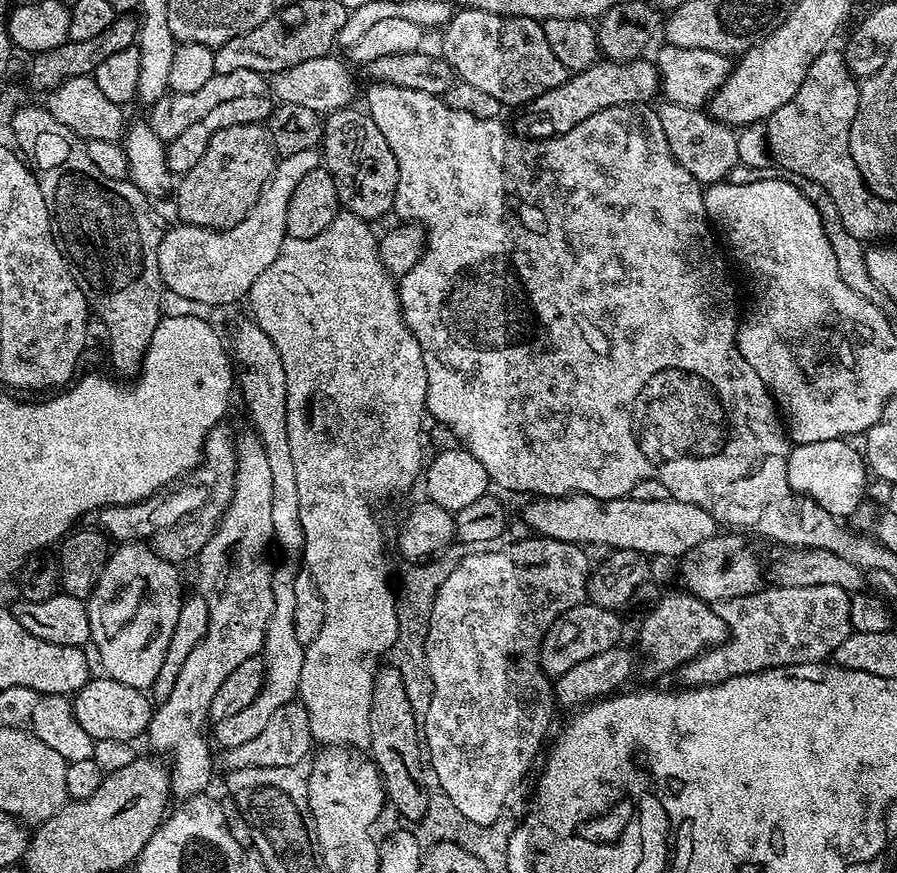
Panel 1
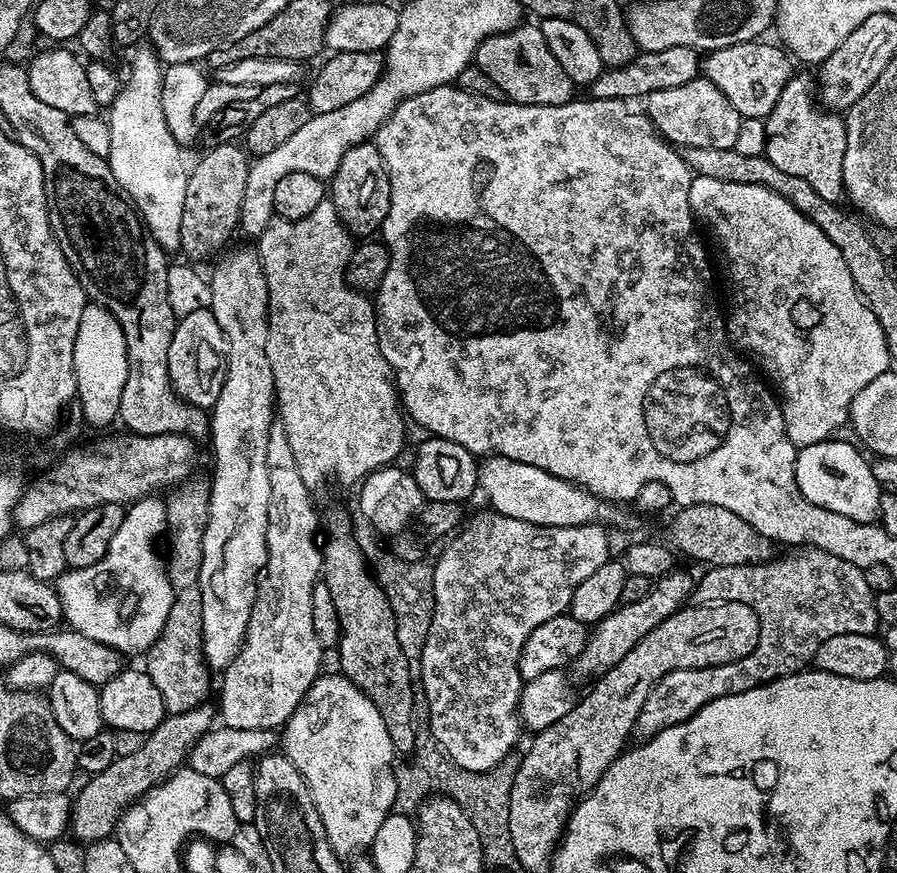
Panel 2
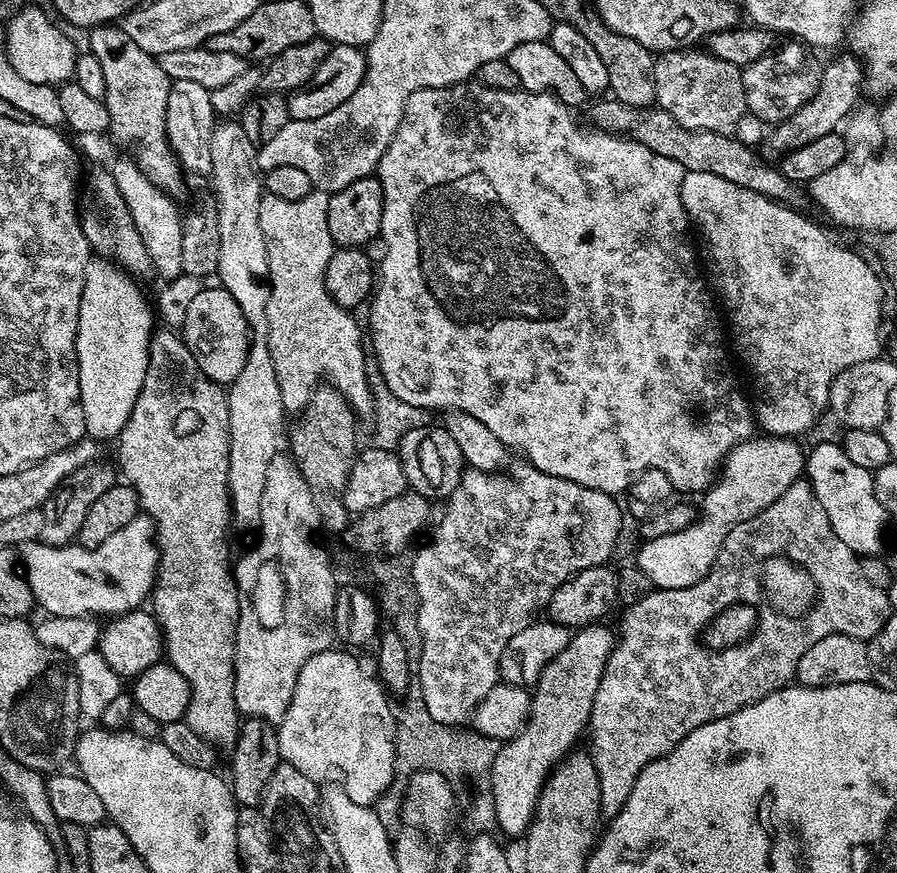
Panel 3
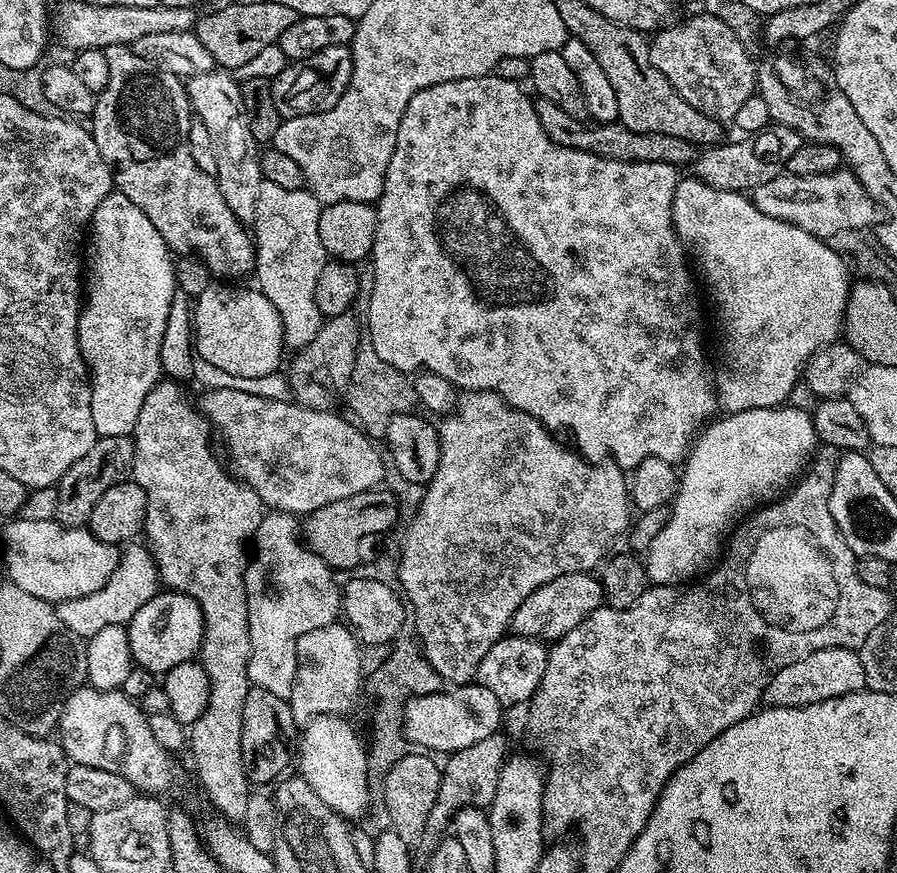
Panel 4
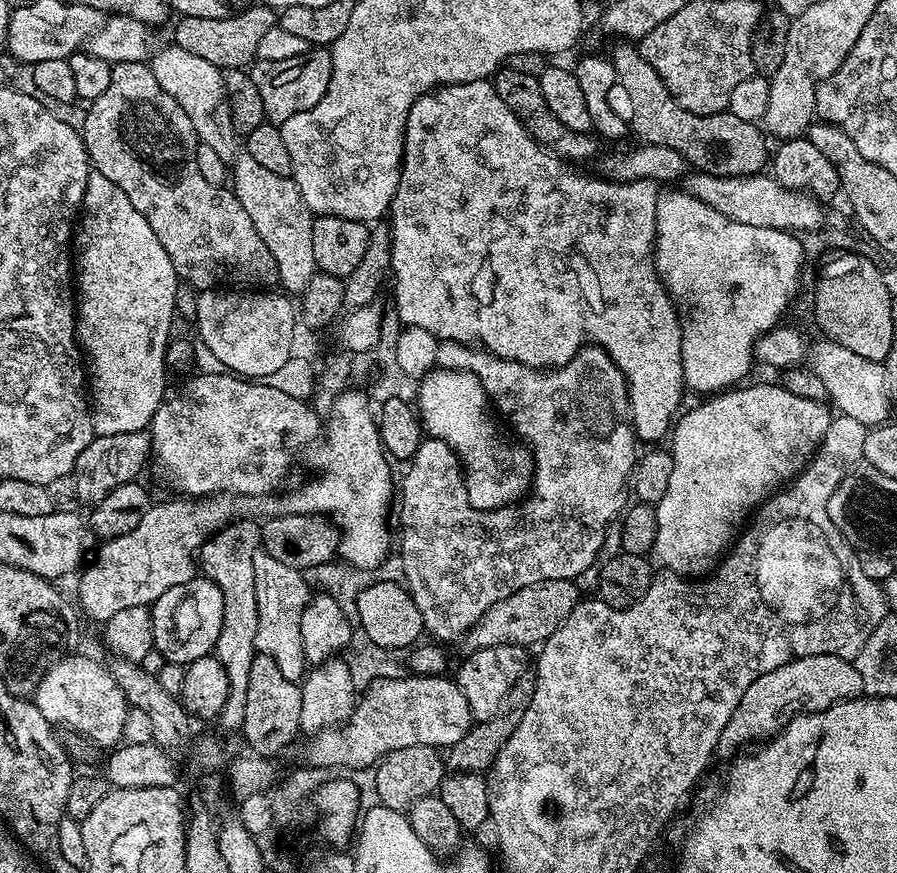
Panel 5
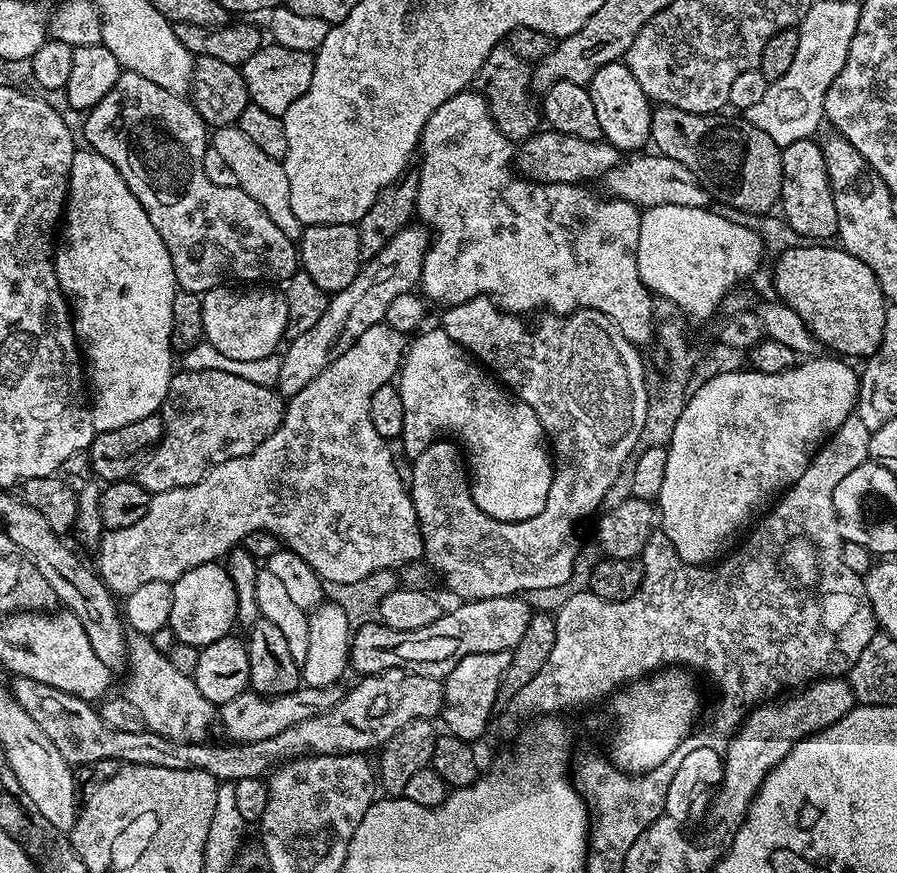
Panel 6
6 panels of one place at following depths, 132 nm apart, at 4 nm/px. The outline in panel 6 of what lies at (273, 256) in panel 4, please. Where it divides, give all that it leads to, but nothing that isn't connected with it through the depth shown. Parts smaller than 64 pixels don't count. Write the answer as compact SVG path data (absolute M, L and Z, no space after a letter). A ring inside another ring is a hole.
M239 126L215 129L210 136L210 146L218 150L220 157L230 166L230 170L234 170L236 187L250 194L250 198L254 198L254 202L258 202L258 206L262 206L262 210L270 214L270 222L274 222L274 226L278 226L282 234L286 234L294 242L299 241L302 225L298 218L294 218L294 210L290 210L290 184L286 182L283 163L270 158L270 154L265 154L253 140L242 134Z

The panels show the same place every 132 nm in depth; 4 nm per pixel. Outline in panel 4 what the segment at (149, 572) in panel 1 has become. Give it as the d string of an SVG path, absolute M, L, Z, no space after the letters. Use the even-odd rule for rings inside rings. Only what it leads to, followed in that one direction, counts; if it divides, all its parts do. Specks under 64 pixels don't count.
M19 518L7 521L4 528L4 564L8 567L7 579L18 590L26 590L26 594L34 594L34 598L42 598L49 602L63 602L82 598L86 594L94 594L94 590L102 590L114 574L120 561L121 549L115 544L107 544L88 531L87 527L66 528L55 520L46 522L30 522Z

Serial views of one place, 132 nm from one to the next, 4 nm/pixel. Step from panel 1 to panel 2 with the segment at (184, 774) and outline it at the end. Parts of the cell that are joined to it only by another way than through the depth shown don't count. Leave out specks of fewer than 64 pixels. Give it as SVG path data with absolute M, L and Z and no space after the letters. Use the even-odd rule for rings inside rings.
M244 248L228 256L210 275L210 310L222 326L226 359L224 381L216 404L210 410L210 441L212 440L212 476L208 490L208 521L202 538L200 589L202 590L202 624L204 630L204 661L209 669L223 670L234 662L244 645L244 635L254 610L256 590L268 560L266 526L270 506L270 474L266 466L266 442L274 423L276 387L266 358L268 337L268 287L266 274L257 249Z

